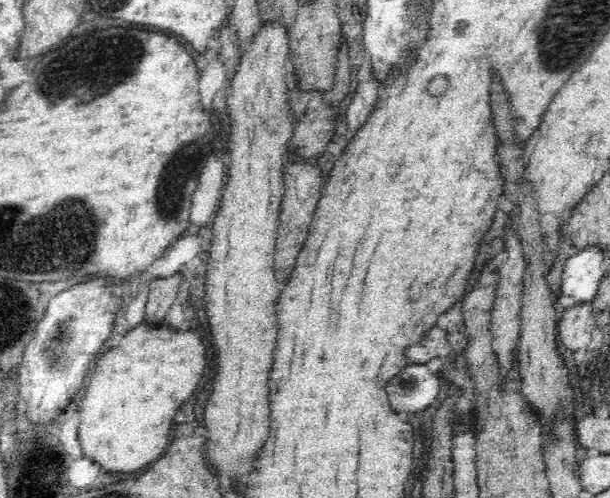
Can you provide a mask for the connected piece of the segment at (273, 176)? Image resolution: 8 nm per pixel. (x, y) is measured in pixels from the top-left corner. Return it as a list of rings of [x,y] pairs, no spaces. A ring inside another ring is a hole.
[[[262,25],[258,38],[255,39],[254,46],[247,51],[247,55],[243,55],[240,61],[240,66],[234,74],[234,78],[228,81],[227,88],[229,97],[227,97],[227,115],[229,115],[229,133],[225,133],[227,141],[227,152],[231,155],[231,165],[227,167],[227,175],[225,183],[223,183],[223,191],[219,201],[220,208],[212,220],[212,237],[208,241],[208,246],[211,248],[210,258],[208,259],[209,274],[206,276],[205,286],[205,307],[208,316],[208,324],[210,325],[213,341],[220,351],[217,355],[218,359],[218,374],[214,377],[212,385],[213,393],[206,403],[204,409],[204,421],[206,422],[206,455],[210,456],[210,461],[218,468],[220,477],[223,481],[228,481],[231,475],[241,475],[241,479],[247,477],[247,473],[251,471],[251,455],[264,441],[264,436],[268,432],[268,409],[267,409],[267,371],[271,365],[271,353],[276,339],[276,307],[282,297],[282,290],[279,289],[279,281],[274,272],[274,249],[275,249],[275,233],[277,224],[277,213],[279,213],[279,203],[283,197],[283,181],[285,167],[285,151],[293,128],[298,119],[297,112],[294,110],[294,105],[290,95],[290,77],[292,75],[289,59],[288,59],[288,38],[283,33],[283,26],[279,25]]]

